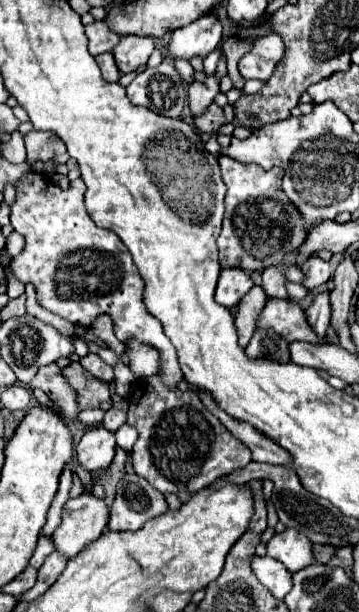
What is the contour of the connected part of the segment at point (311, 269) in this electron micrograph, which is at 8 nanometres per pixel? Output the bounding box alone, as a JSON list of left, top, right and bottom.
[301,256,333,290]

